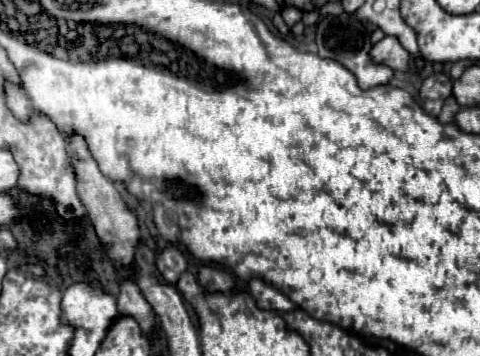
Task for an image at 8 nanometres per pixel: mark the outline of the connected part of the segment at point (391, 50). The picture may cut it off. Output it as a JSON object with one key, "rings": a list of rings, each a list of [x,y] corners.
{"rings":[[[386,35],[372,47],[372,61],[384,63],[394,71],[406,71],[410,67],[410,55],[396,37]]]}

